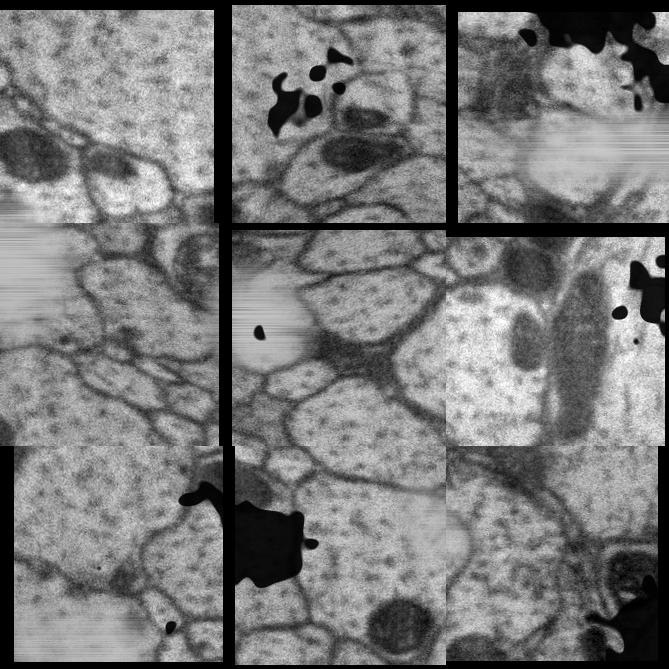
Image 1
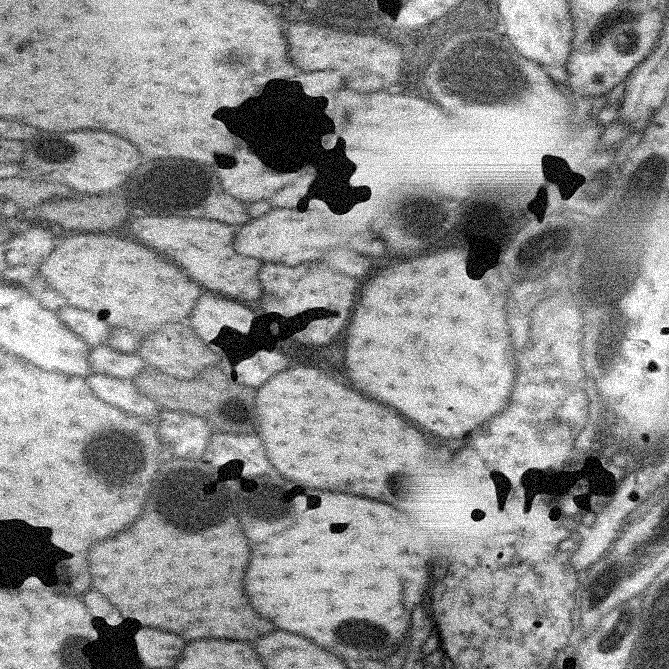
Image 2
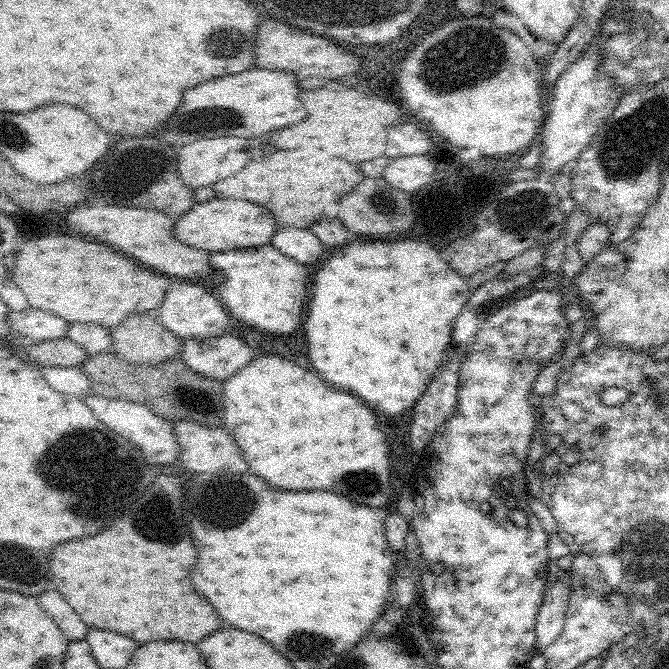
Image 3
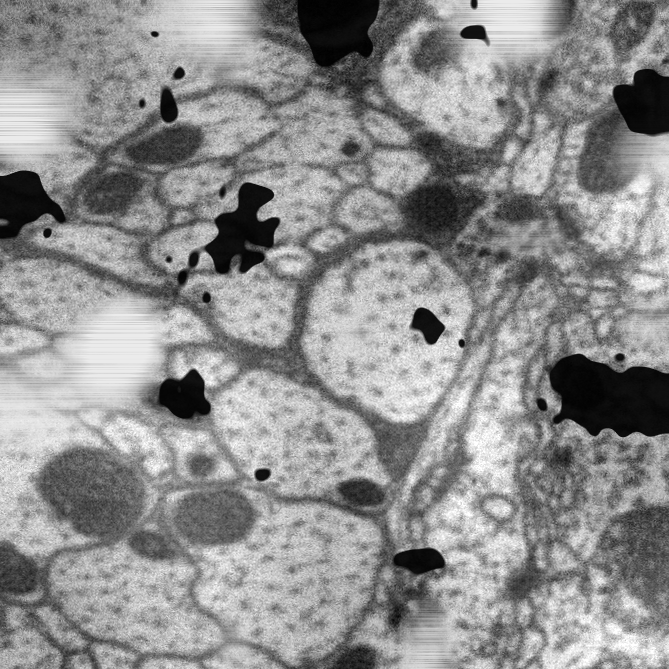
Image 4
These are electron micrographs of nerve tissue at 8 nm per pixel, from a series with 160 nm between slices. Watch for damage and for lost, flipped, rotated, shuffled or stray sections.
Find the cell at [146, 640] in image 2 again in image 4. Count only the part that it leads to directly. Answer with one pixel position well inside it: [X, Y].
[115, 664]

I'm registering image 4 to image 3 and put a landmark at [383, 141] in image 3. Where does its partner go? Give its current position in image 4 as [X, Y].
[381, 146]

